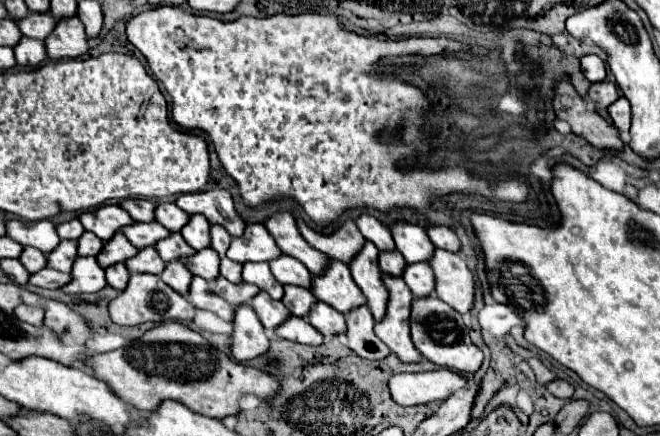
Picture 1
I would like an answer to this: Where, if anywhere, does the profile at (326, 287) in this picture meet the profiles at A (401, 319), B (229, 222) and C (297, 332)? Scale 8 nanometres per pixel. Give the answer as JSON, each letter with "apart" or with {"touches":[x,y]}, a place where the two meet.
{"A":"apart","B":"apart","C":"apart"}

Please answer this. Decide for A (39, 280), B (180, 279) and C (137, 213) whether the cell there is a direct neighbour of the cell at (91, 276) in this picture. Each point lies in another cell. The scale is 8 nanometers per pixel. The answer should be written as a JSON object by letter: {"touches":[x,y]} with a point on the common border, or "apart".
{"A":{"touches":[67,283]},"B":"apart","C":"apart"}

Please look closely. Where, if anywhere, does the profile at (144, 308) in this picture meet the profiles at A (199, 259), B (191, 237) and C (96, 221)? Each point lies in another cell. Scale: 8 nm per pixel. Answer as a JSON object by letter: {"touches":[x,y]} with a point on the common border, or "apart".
{"A":"apart","B":"apart","C":"apart"}

